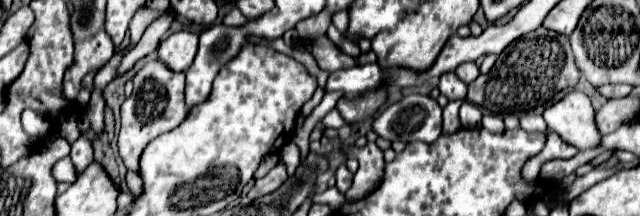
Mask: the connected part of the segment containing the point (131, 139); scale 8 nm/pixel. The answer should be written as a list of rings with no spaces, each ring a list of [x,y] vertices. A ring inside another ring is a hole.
[[[152,59],[150,63],[146,63],[144,69],[140,69],[134,75],[132,83],[134,83],[134,91],[122,103],[122,111],[120,111],[122,129],[118,135],[118,151],[126,169],[138,171],[138,159],[144,147],[160,133],[172,131],[180,121],[184,121],[188,109],[184,105],[184,73],[168,71],[168,67],[160,63],[160,59]]]

